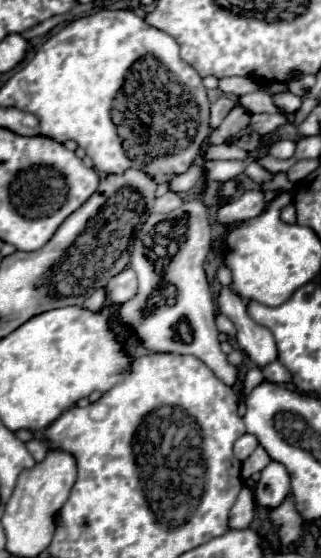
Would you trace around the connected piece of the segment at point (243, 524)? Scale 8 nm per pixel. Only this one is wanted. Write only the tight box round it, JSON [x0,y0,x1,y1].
[230,488,254,528]

